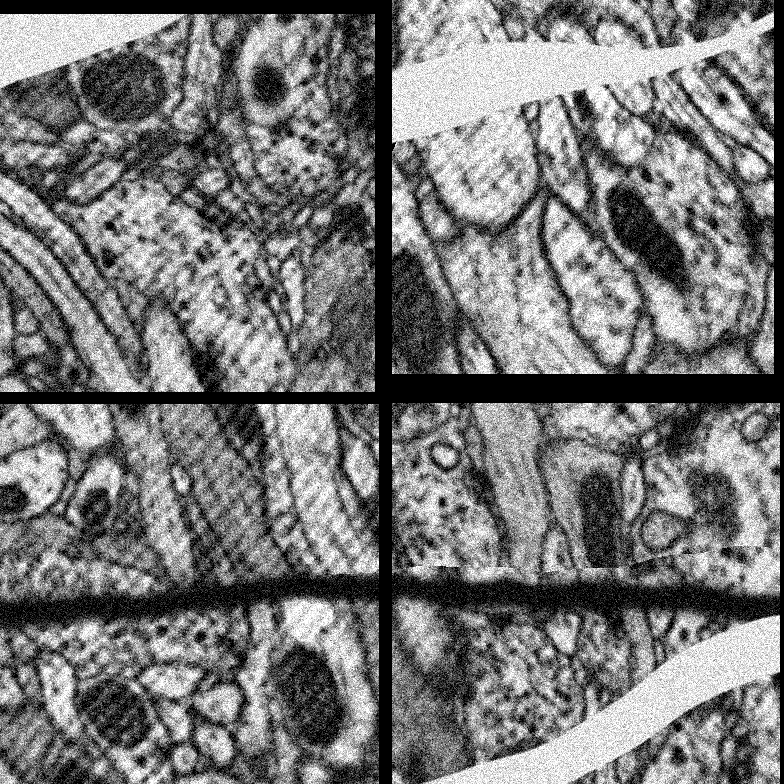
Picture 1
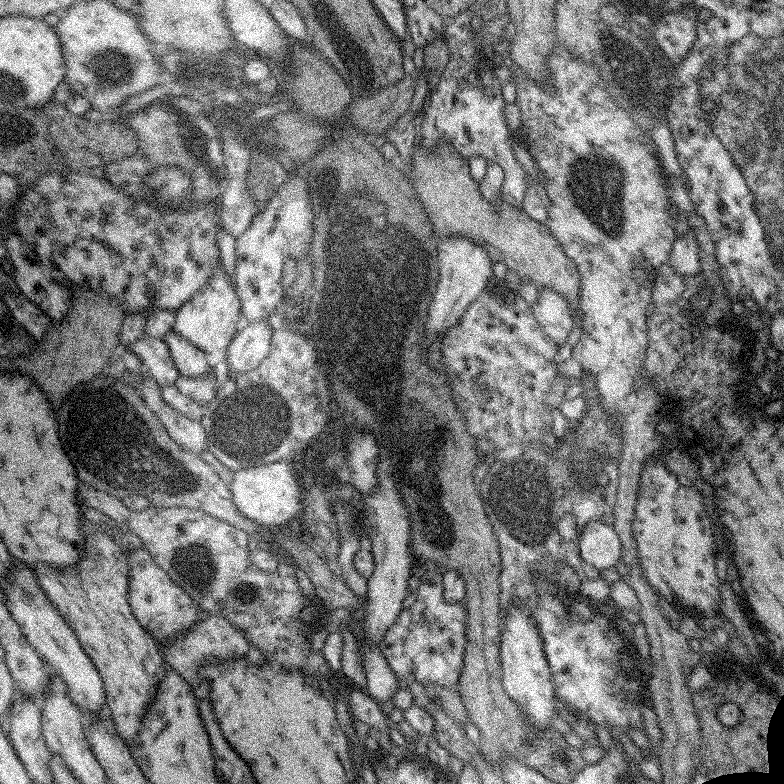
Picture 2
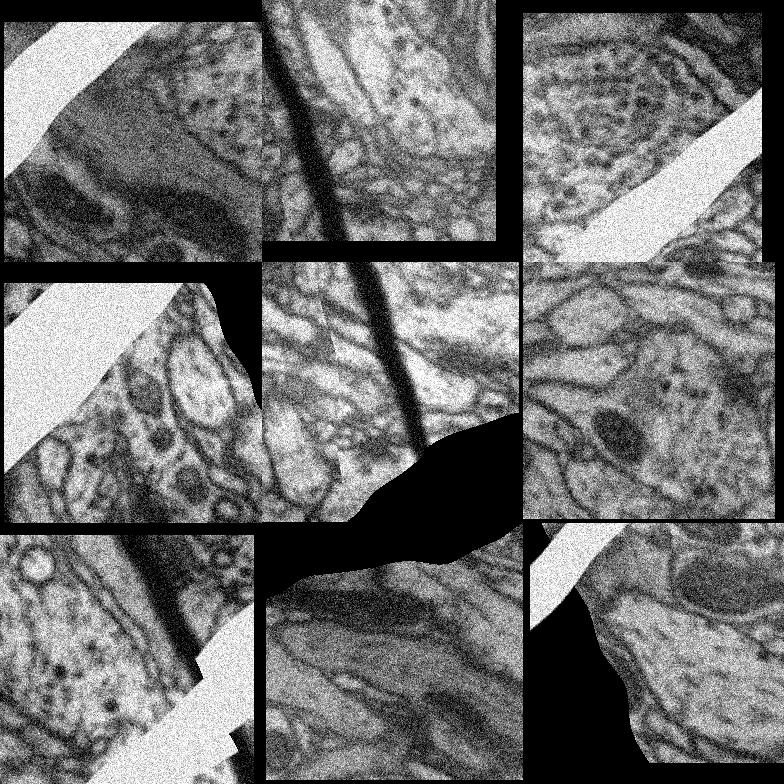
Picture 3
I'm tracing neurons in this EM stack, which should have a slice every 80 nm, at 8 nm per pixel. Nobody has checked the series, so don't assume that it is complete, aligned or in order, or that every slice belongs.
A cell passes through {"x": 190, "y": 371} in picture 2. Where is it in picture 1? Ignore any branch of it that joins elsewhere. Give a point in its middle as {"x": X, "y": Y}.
{"x": 214, "y": 741}

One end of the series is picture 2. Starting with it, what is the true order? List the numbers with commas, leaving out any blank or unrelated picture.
2, 3, 1

